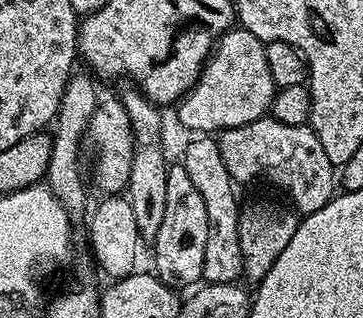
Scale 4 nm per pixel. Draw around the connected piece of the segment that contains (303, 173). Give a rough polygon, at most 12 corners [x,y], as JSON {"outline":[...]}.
{"outline":[[264,116],[218,131],[232,182],[260,178],[306,216],[337,170],[310,125]]}

